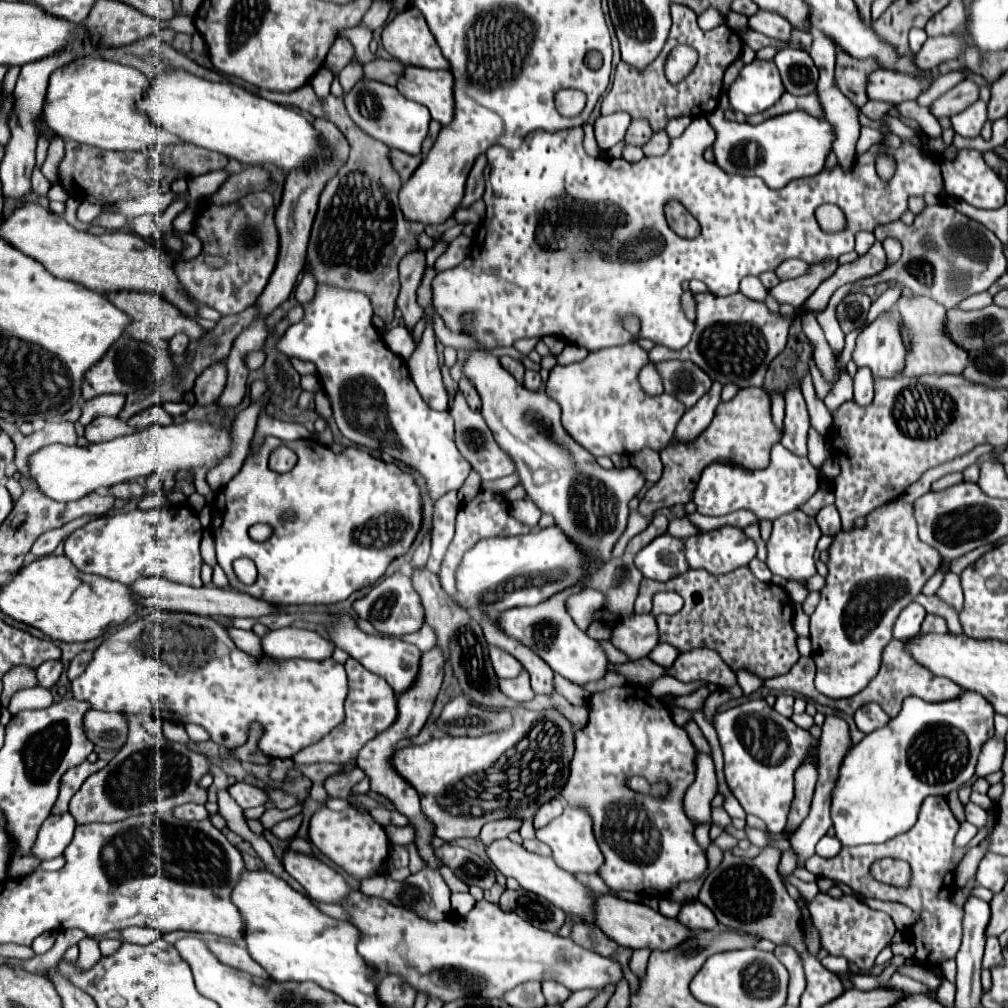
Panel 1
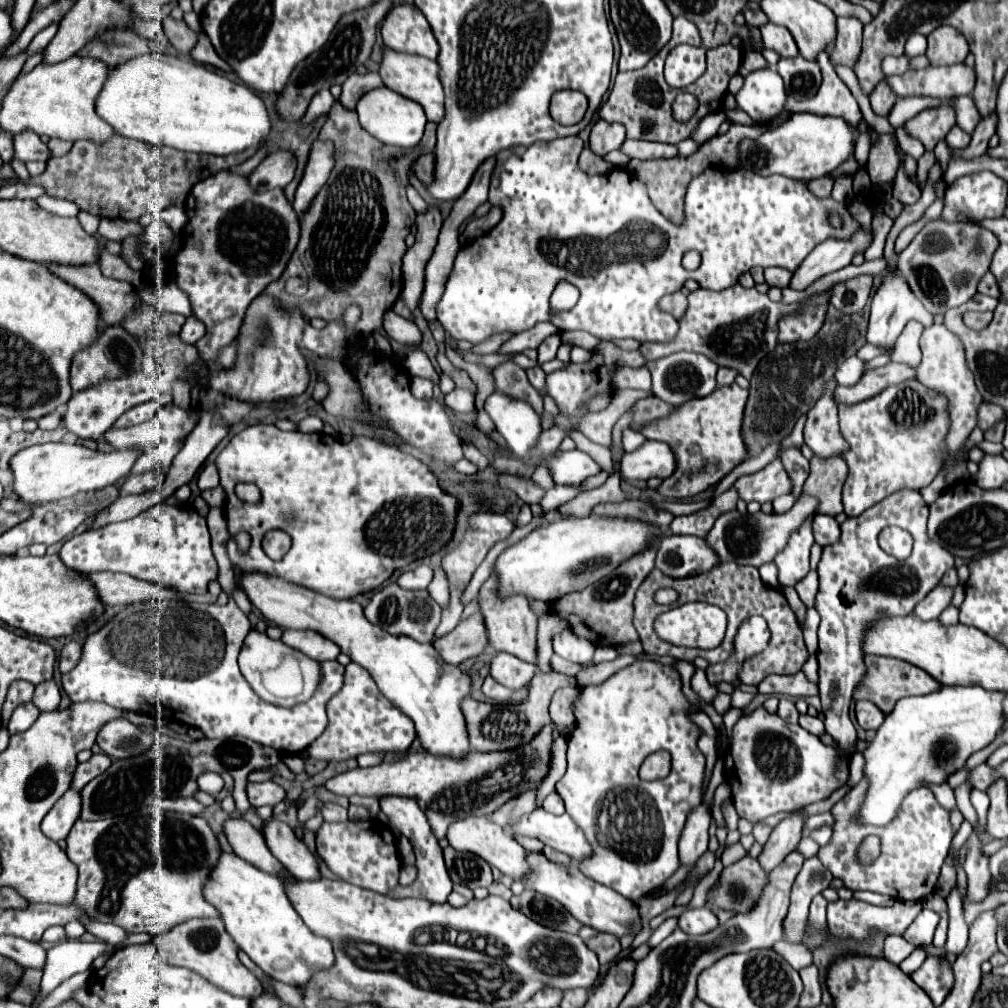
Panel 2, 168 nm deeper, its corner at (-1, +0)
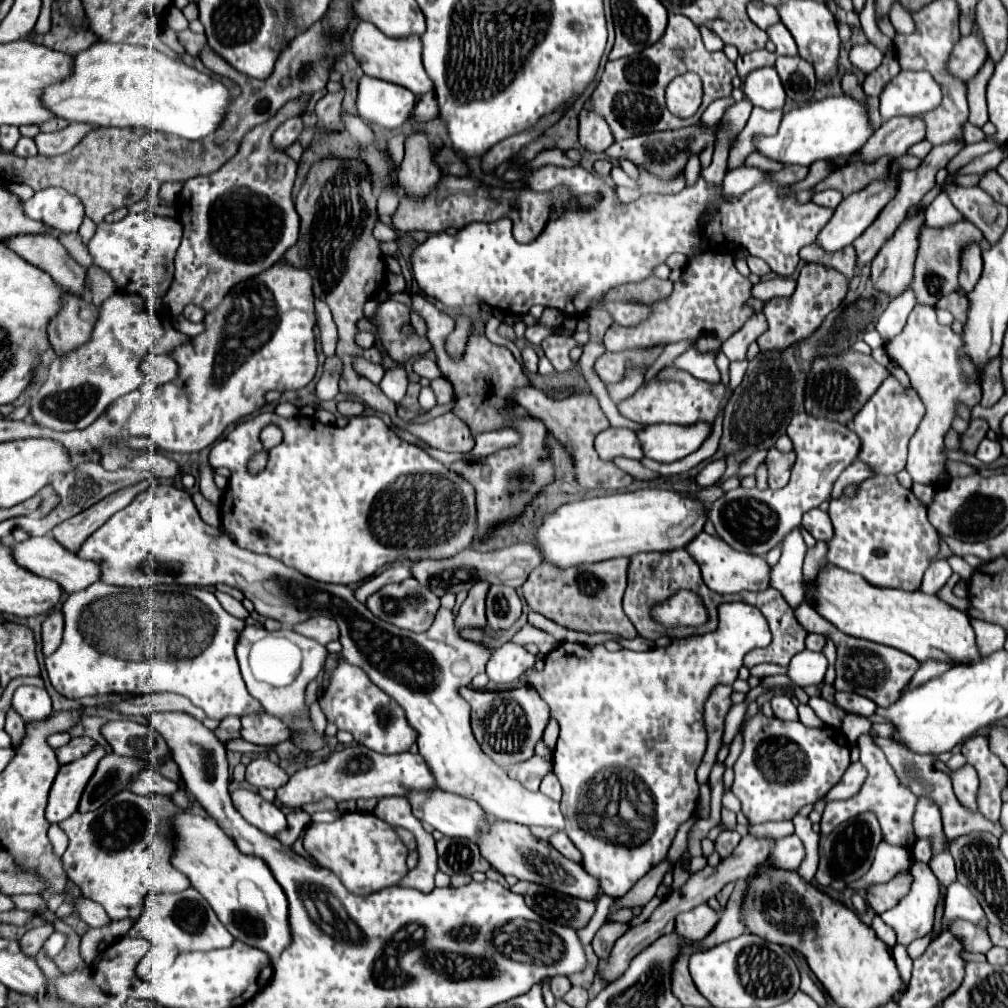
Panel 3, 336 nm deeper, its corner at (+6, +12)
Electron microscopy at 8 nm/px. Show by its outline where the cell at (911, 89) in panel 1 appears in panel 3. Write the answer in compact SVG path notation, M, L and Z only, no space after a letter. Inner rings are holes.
M975 32L967 38L961 38L947 60L947 72L957 76L957 80L971 80L985 62L985 50L985 44L975 36Z

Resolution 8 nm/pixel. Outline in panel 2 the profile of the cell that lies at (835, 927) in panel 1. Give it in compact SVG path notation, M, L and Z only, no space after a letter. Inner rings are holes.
M836 900L828 904L828 926L836 938L856 938L860 942L866 942L870 938L870 928L876 928L884 934L902 934L904 928L912 924L912 920L922 910L920 902L896 902L890 908L872 906L868 902L860 900Z

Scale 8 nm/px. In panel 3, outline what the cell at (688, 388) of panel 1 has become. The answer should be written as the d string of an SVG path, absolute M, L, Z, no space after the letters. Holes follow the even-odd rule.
M691 346L673 360L673 366L689 372L699 380L719 382L719 370L717 370L715 358L717 358L717 352L701 352L695 346Z

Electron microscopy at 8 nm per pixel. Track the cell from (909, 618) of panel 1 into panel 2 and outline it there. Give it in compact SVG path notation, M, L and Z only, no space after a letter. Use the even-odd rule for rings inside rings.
M940 584L914 608L914 612L922 620L936 620L942 614L942 610L950 606L952 596L954 596L954 588Z

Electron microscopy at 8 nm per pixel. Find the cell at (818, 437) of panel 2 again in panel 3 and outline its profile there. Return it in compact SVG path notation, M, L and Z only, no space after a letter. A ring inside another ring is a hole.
M799 412L793 416L787 428L787 436L793 442L797 462L791 468L791 480L783 490L743 490L735 488L717 498L709 508L709 520L715 532L733 550L765 556L775 548L795 526L801 524L801 516L807 510L817 508L823 500L829 500L833 482L837 476L857 458L861 442L855 432L833 420L809 416Z

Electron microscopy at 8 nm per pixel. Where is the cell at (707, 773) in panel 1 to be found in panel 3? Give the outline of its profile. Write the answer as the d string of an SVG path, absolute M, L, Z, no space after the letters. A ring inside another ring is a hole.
M665 858L663 862L659 862L655 868L651 868L649 874L645 874L645 876L627 892L627 896L623 896L623 898L617 900L617 904L611 908L611 912L617 910L617 908L645 906L645 904L655 896L659 884L661 884L661 880L663 880L663 876L665 876L667 872L671 872L671 870L673 870L673 864L669 862L669 858Z

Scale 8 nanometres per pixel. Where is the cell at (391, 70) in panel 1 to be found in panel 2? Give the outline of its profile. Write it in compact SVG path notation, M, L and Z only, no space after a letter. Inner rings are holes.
M366 72L366 74L352 74L348 76L348 80L342 84L342 96L338 98L338 102L348 108L354 110L356 102L370 90L382 86L380 74L378 72Z

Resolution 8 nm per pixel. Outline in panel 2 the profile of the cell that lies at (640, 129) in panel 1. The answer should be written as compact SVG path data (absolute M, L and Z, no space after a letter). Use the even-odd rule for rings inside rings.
M626 140L620 148L630 160L656 160L656 158L672 158L678 156L678 148L672 144L660 142L644 142L644 140Z

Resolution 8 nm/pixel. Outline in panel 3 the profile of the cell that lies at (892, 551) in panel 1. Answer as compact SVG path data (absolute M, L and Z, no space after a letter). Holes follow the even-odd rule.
M877 474L869 480L863 480L855 498L841 496L837 500L831 500L829 518L833 522L835 534L833 540L827 542L827 556L823 560L823 566L837 566L847 572L859 574L877 588L899 588L909 592L919 590L925 570L929 568L931 560L939 554L941 538L927 520L925 504L909 488L903 488L897 476Z

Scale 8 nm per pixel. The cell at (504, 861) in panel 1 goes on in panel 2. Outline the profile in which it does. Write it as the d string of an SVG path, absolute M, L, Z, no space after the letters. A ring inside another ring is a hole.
M468 816L464 820L458 820L458 822L450 824L450 830L448 830L446 838L450 838L452 848L474 852L474 854L482 856L490 866L496 866L500 872L512 876L514 880L522 878L524 872L528 872L528 862L524 862L524 856L528 852L512 838L512 834L504 832L488 816Z

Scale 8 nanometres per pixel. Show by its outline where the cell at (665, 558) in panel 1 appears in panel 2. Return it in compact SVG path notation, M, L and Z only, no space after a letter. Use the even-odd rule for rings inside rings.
M664 536L656 552L656 568L666 576L684 578L688 574L710 572L720 564L716 552L698 536Z

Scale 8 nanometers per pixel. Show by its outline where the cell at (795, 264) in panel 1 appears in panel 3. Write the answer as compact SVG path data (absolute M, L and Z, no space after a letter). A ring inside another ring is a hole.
M751 256L751 258L747 260L747 264L749 264L751 272L757 274L757 276L767 276L767 274L771 274L769 264L767 264L765 260L761 260L761 258L753 258L753 256Z

